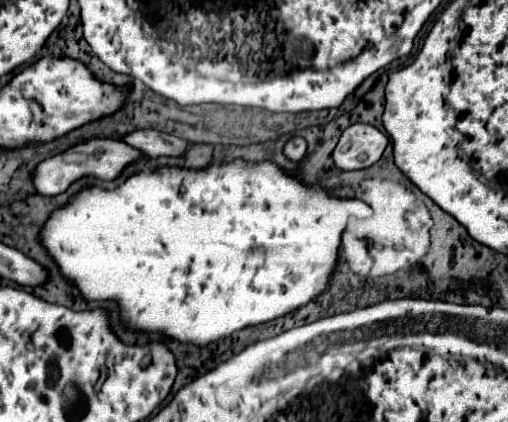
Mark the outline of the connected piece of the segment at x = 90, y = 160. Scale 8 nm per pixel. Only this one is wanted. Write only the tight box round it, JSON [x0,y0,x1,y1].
[34,139,142,195]

